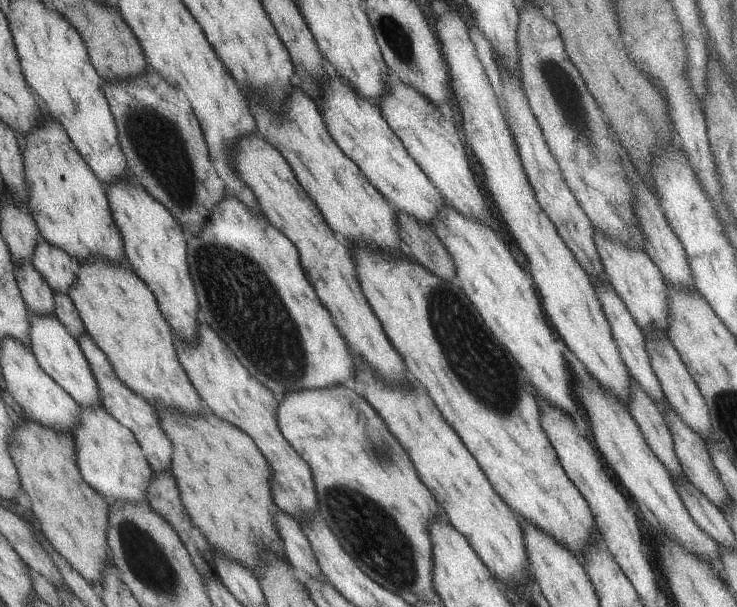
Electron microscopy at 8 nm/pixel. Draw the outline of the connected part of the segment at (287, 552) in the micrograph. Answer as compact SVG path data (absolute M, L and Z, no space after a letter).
M278 509L275 510L273 519L283 544L284 558L289 564L296 570L306 571L313 577L325 580L300 522Z

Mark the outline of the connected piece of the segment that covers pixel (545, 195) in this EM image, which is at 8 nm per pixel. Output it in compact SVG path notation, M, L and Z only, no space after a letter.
M494 56L494 59L498 65L498 72L502 83L502 96L506 100L506 108L508 108L510 116L514 118L513 130L511 132L517 142L519 157L521 158L529 183L534 189L538 204L553 222L565 245L568 246L576 260L579 261L590 278L592 278L592 282L606 283L608 285L608 280L603 274L602 263L596 252L595 228L592 222L590 222L588 215L582 210L574 193L568 188L558 161L549 149L542 129L530 108L521 80L516 75L511 75L504 67L500 67L500 62L496 60L496 56Z

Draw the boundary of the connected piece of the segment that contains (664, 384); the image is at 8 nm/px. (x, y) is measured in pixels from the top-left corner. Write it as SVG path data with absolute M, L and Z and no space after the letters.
M656 331L653 335L645 336L646 350L650 359L650 364L654 369L654 374L658 377L660 388L663 390L665 400L670 408L688 425L694 432L697 432L704 440L710 439L716 441L716 435L713 434L711 427L711 418L708 407L698 390L697 384L690 376L686 365L682 362L681 356L669 341L666 335L661 335Z

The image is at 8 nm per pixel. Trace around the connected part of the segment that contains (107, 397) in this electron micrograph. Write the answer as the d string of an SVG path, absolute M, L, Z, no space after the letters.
M86 331L80 334L77 341L88 364L91 366L91 373L94 375L96 384L99 388L101 406L120 424L123 424L133 432L135 439L138 441L154 473L159 473L164 469L170 469L171 442L168 440L167 434L164 433L159 426L157 410L139 394L130 390L128 386L116 376L108 357L100 350L100 347Z

